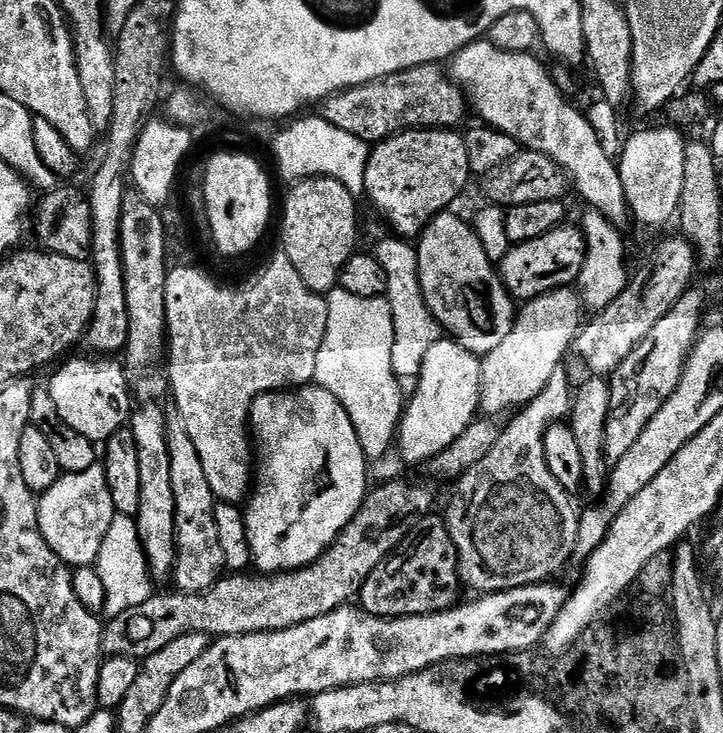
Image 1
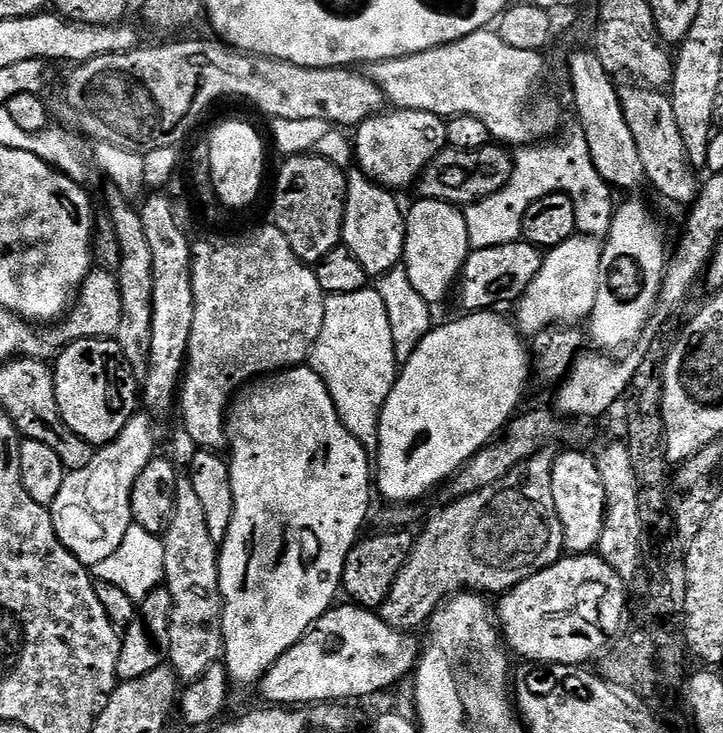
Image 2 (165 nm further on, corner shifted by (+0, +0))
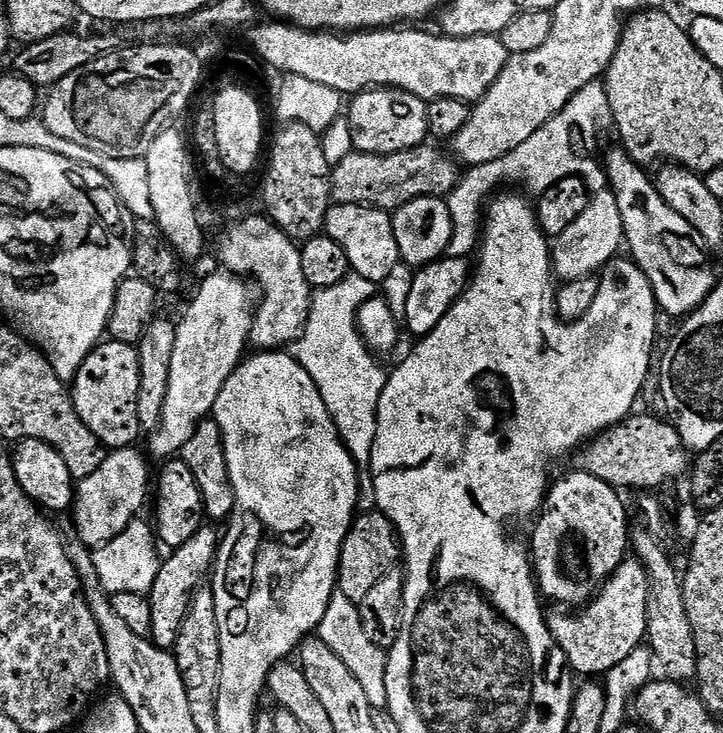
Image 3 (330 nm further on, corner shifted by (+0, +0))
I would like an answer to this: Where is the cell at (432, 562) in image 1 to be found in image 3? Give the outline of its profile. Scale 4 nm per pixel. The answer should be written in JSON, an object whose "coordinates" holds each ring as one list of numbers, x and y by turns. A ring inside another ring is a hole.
{"coordinates":[[371,510,363,516,357,515,352,522,352,529,346,534,340,551,340,570,338,573,338,592,347,600,359,602,378,586,383,576,397,567,402,556,402,549,396,534,396,527,379,510]]}

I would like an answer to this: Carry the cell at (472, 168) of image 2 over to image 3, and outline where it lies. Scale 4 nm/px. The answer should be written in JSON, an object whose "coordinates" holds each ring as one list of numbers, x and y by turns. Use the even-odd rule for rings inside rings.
{"coordinates":[[428,147,411,148,385,156,352,151,331,169,332,200,336,204,360,204,362,207,379,208,391,214,406,206,406,202,414,202,414,198,447,198,460,183,461,165,447,151,439,152,436,148]]}

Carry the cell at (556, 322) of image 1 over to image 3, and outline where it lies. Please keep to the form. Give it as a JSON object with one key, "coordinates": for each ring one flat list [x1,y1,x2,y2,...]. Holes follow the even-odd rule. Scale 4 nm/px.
{"coordinates":[[610,190,595,193,589,199,586,211,563,234,555,237,551,245,550,255,555,275,567,282,599,273,617,259,619,252,616,251,624,243,624,223,615,194]]}

